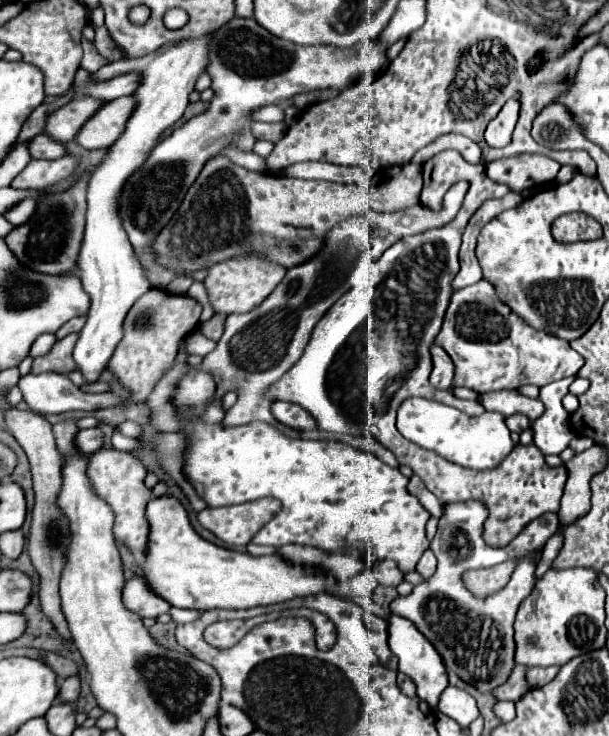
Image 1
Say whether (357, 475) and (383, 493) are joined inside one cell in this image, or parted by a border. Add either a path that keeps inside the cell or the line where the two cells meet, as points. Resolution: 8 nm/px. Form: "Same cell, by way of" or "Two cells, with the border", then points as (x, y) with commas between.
Same cell, by way of (370, 496)

